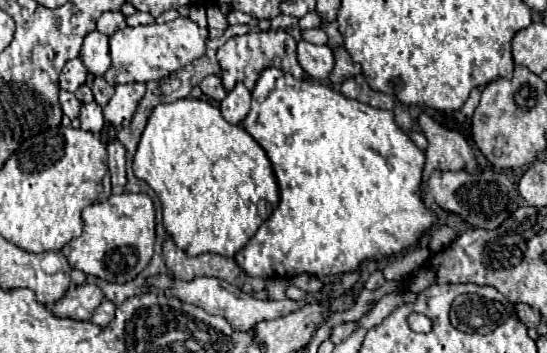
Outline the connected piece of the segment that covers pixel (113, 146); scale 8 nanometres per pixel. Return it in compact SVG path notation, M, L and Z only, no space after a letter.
M120 141L108 143L108 169L112 175L112 185L126 183L126 149Z

